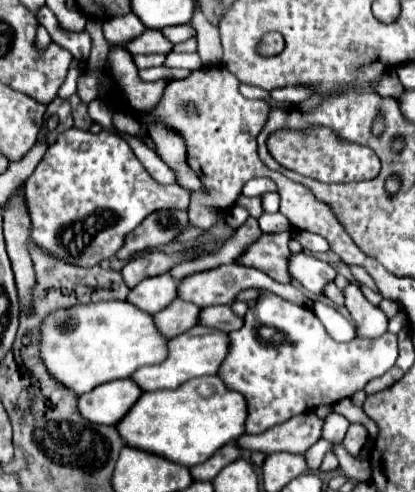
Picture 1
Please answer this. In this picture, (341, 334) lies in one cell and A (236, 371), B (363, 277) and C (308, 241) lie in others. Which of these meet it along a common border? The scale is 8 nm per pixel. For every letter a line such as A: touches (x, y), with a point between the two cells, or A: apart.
A: touches (327, 330)
B: apart
C: apart

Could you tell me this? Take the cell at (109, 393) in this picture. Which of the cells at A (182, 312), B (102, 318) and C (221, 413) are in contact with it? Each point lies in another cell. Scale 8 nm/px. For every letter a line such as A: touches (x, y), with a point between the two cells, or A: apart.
A: apart
B: touches (105, 383)
C: touches (130, 409)

